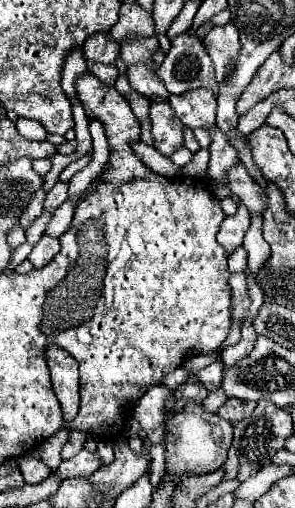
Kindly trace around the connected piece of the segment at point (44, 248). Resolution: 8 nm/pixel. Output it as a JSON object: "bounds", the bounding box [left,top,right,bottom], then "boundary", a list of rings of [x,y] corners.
{"bounds":[28,235,60,269],"boundary":[[[44,235],[32,249],[32,253],[28,255],[28,259],[32,261],[34,269],[42,269],[44,265],[48,265],[52,261],[52,257],[58,253],[60,249],[60,241],[56,237]]]}

